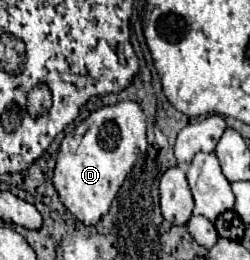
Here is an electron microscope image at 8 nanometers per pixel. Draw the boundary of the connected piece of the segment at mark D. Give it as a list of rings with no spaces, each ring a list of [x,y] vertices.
[[[126,100],[92,112],[72,134],[62,140],[58,152],[52,180],[62,204],[82,224],[98,224],[98,220],[110,210],[110,204],[128,172],[146,152],[146,146],[146,116],[136,102]]]

